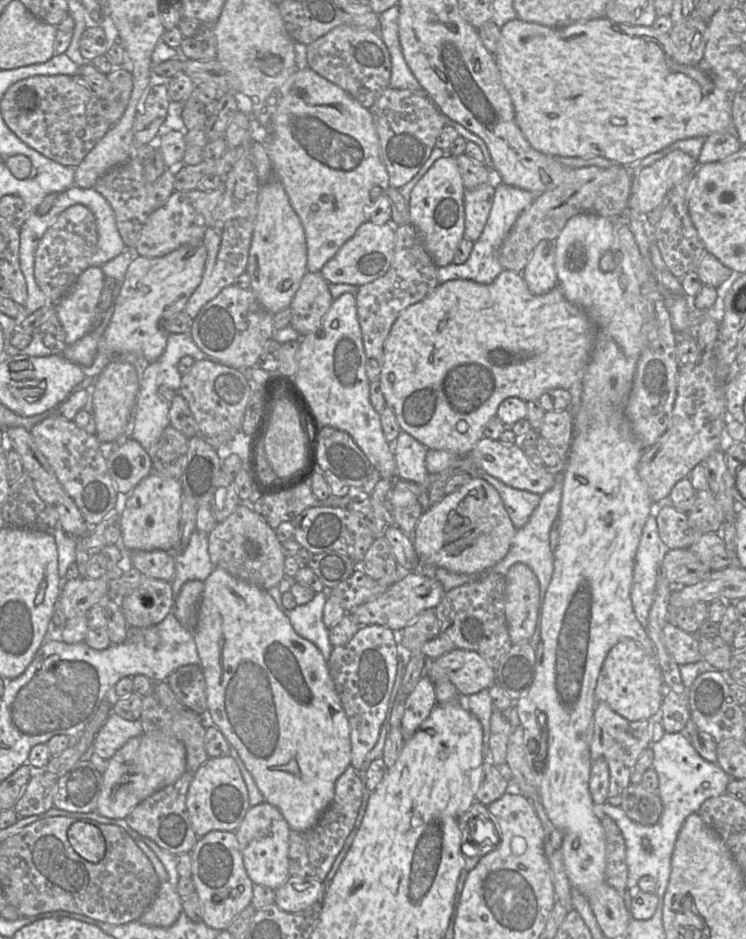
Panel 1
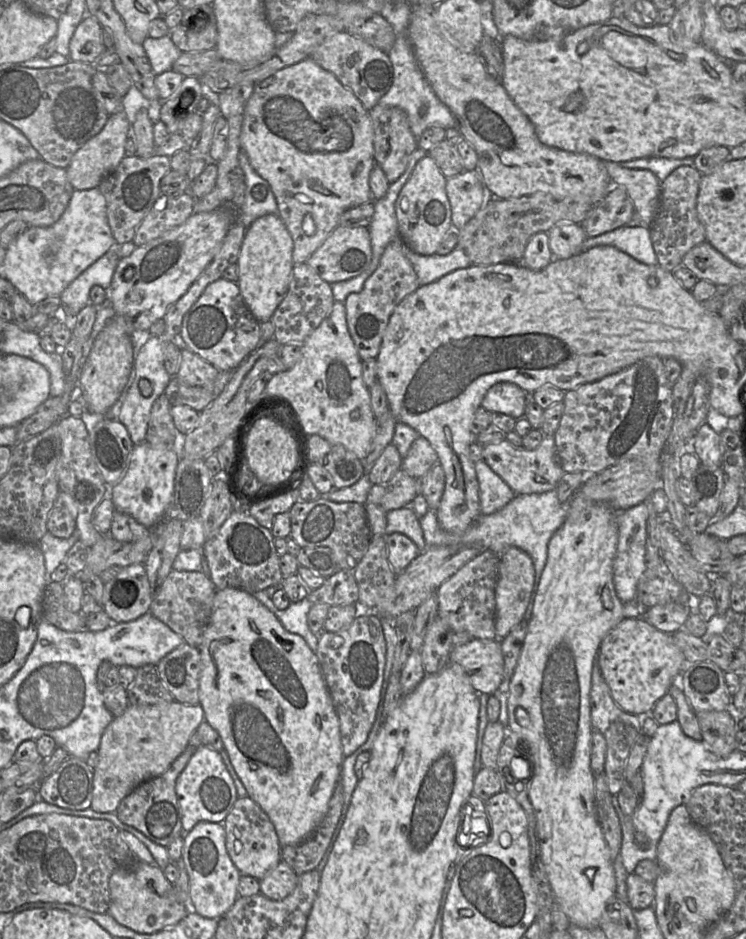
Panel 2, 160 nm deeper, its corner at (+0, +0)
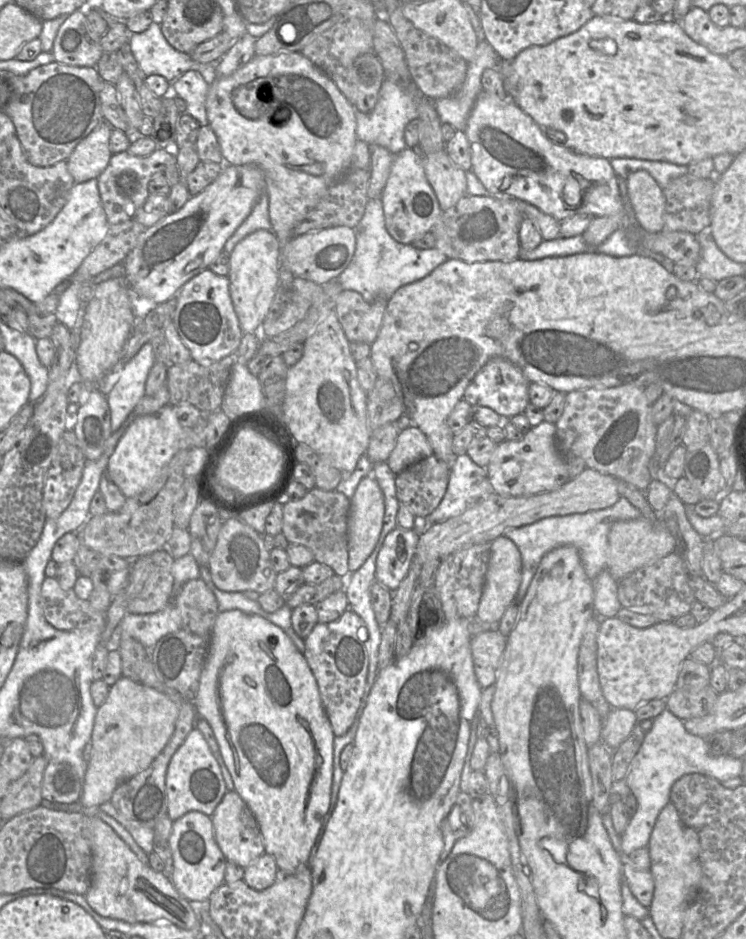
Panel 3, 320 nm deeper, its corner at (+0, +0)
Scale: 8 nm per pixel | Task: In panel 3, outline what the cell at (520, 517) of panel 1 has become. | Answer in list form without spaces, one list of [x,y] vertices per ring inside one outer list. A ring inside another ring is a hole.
[[[467,454],[456,457],[449,470],[446,493],[437,508],[425,519],[418,520],[417,531],[459,516],[480,498],[494,492],[486,468],[475,464]]]

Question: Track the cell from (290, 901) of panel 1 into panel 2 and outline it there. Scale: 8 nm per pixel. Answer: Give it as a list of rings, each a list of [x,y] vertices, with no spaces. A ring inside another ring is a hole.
[[[283,860],[260,880],[260,893],[267,898],[280,901],[293,892],[298,875]]]

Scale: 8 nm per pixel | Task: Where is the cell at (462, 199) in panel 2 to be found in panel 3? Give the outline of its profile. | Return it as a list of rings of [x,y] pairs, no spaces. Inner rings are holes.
[[[444,150],[427,155],[421,153],[421,155],[426,178],[436,195],[441,210],[446,211],[467,195],[466,171],[453,164]]]

